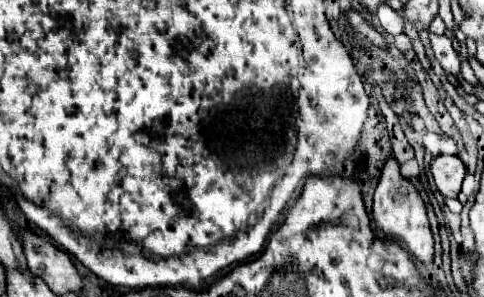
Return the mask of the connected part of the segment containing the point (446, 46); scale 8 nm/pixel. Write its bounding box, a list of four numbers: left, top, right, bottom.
[430,32,460,76]

